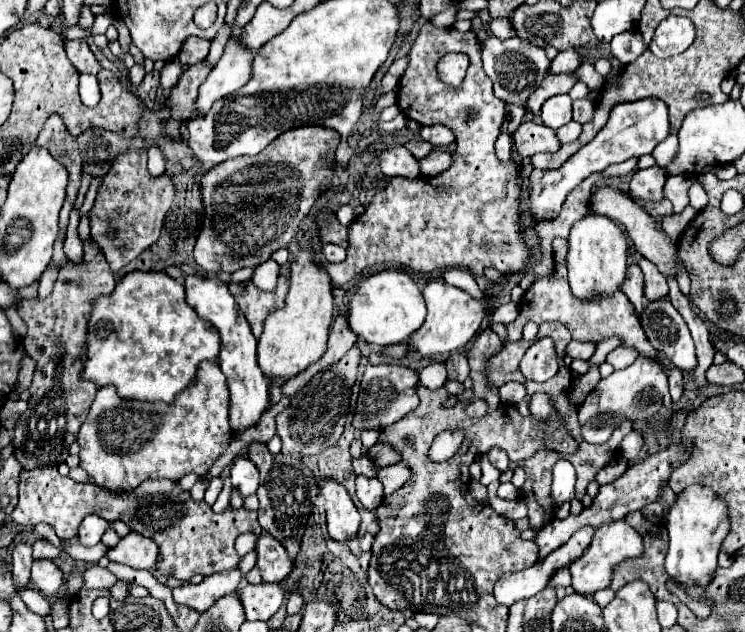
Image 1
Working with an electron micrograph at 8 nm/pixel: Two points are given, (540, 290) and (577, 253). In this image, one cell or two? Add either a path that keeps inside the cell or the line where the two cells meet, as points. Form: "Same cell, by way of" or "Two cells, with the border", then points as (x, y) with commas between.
Two cells, with the border (567, 241), (567, 279), (569, 280), (571, 295), (575, 299), (578, 299), (580, 302), (593, 302), (594, 300), (609, 298), (617, 291), (620, 291)

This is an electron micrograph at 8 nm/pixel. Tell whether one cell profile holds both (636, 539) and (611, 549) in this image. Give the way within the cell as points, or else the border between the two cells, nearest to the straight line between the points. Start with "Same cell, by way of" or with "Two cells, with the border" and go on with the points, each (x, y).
Same cell, by way of (623, 545)

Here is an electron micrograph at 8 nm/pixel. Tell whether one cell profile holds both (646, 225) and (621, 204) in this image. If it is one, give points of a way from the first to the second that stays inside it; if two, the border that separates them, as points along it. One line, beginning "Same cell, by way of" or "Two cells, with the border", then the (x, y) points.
Same cell, by way of (634, 213)

